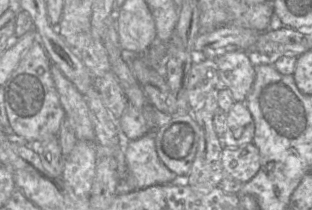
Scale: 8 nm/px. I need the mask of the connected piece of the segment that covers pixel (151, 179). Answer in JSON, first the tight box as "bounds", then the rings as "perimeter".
{"bounds":[118,131,181,192],"perimeter":[[[152,131],[137,140],[128,141],[124,154],[128,175],[125,181],[119,182],[118,192],[132,192],[181,180],[159,159]]]}

